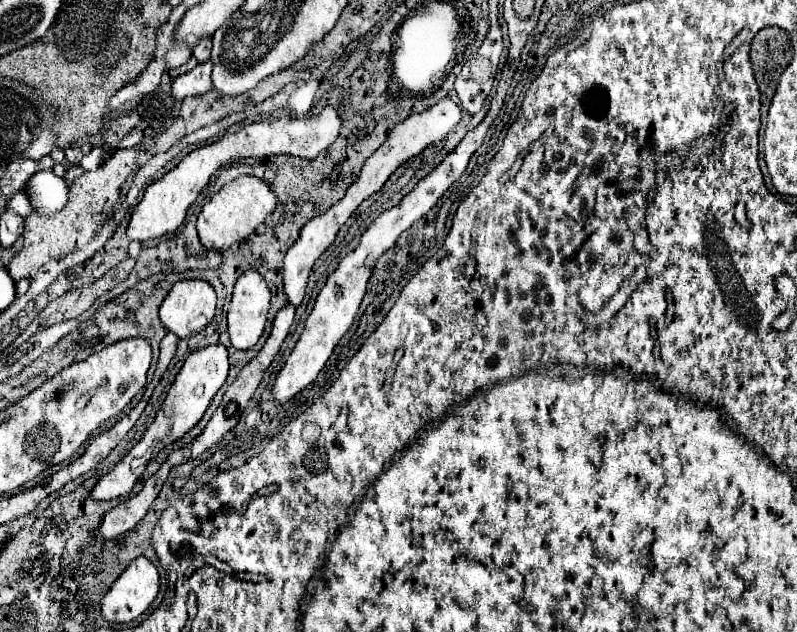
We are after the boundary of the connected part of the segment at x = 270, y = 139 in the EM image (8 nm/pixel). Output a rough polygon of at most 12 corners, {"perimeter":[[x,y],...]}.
{"perimeter":[[327,106],[267,118],[193,150],[145,190],[129,240],[185,222],[215,170],[237,158],[315,158],[339,136]]}

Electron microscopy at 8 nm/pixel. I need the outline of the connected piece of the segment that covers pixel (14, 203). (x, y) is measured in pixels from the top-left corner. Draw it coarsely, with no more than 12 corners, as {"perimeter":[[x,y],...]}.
{"perimeter":[[21,192],[11,198],[9,208],[19,216],[33,214],[29,198]]}

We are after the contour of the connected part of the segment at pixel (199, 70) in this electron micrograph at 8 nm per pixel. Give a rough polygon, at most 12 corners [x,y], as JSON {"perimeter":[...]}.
{"perimeter":[[211,62],[197,64],[171,84],[185,100],[211,90]]}

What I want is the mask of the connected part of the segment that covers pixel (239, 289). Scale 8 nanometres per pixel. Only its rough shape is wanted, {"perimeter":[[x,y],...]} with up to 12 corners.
{"perimeter":[[247,270],[227,312],[231,346],[249,350],[265,330],[269,288]]}

